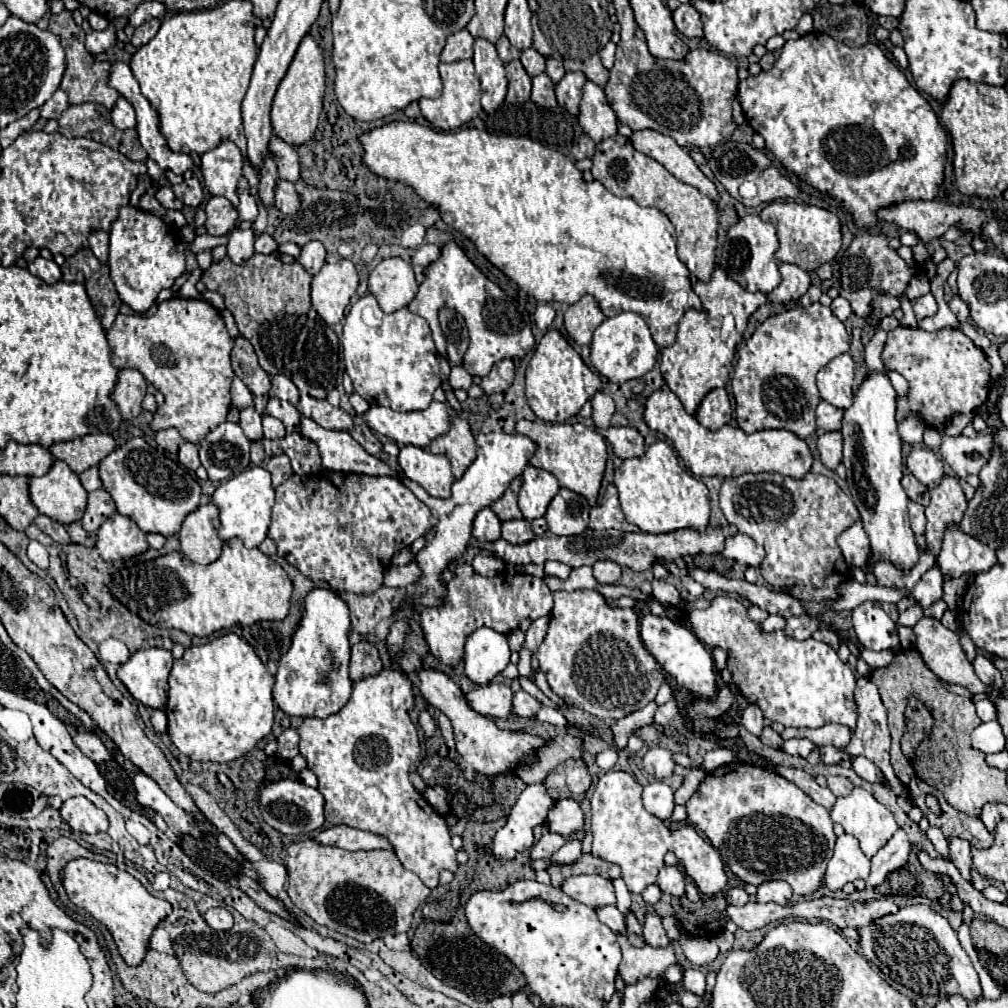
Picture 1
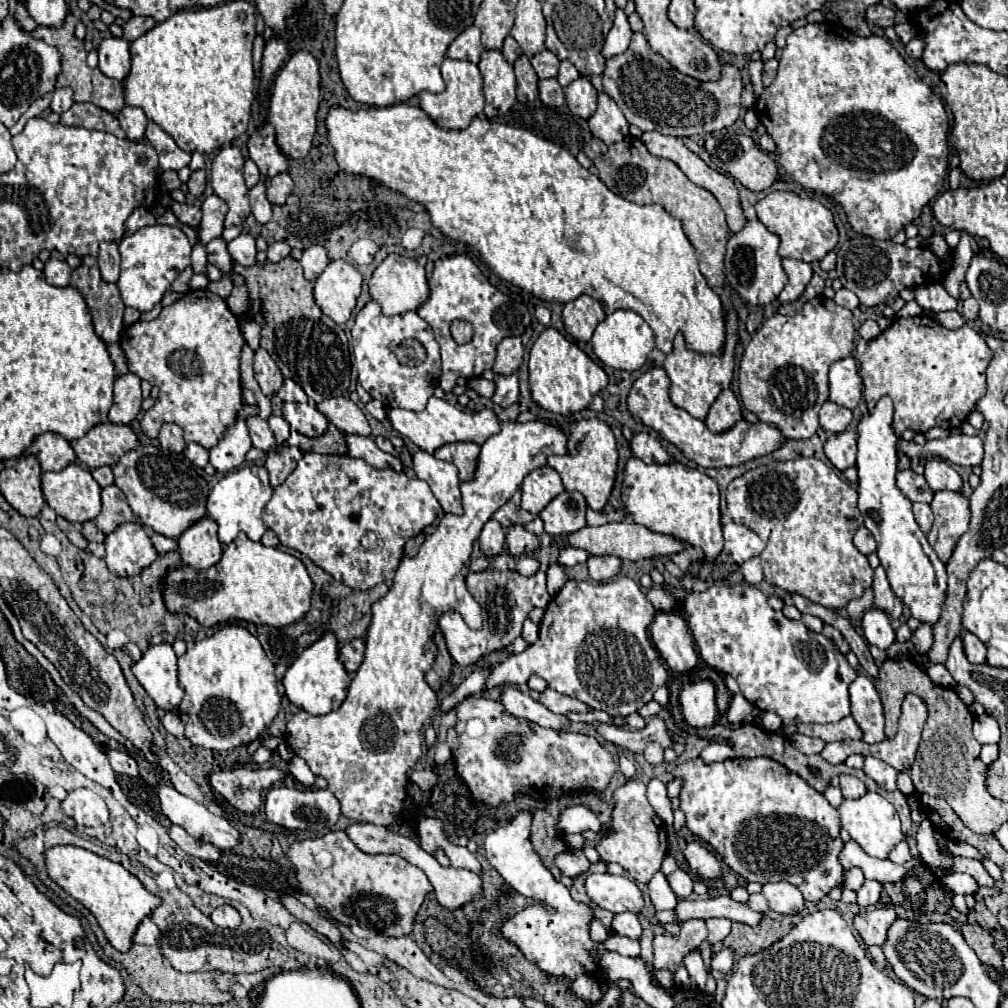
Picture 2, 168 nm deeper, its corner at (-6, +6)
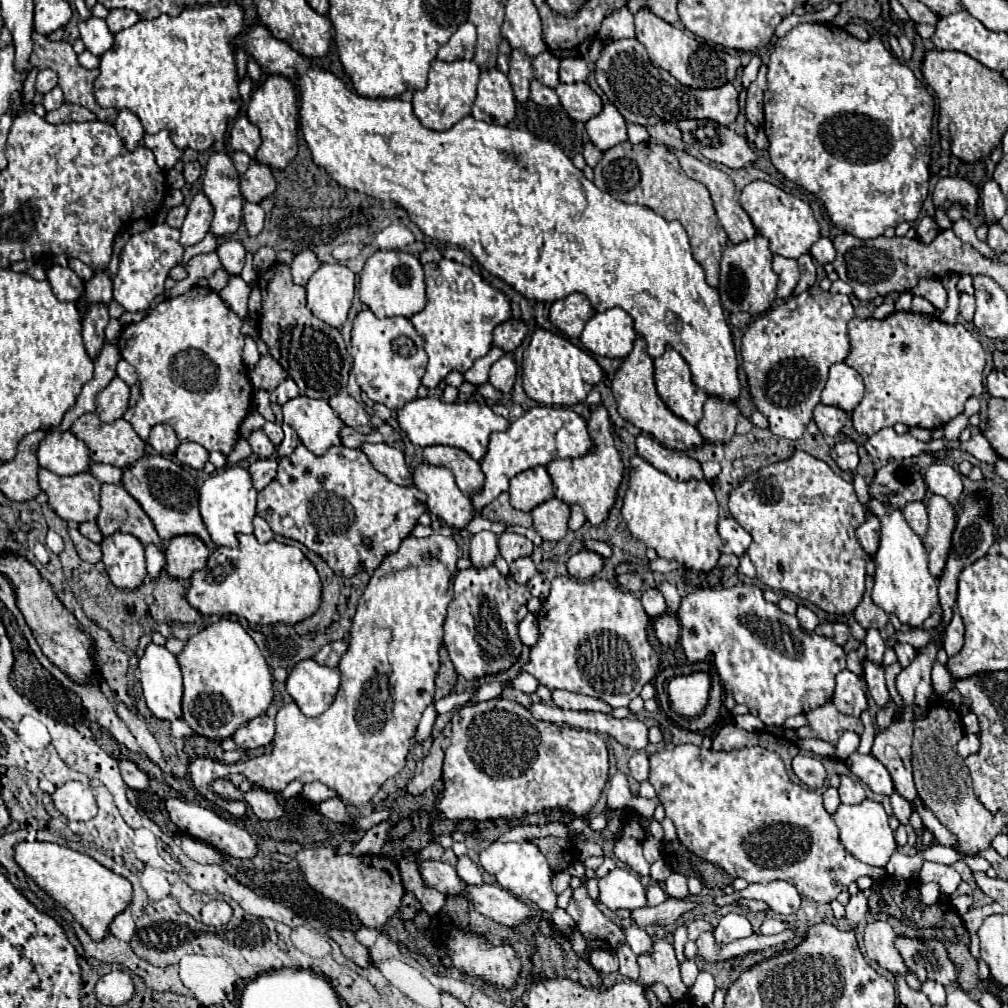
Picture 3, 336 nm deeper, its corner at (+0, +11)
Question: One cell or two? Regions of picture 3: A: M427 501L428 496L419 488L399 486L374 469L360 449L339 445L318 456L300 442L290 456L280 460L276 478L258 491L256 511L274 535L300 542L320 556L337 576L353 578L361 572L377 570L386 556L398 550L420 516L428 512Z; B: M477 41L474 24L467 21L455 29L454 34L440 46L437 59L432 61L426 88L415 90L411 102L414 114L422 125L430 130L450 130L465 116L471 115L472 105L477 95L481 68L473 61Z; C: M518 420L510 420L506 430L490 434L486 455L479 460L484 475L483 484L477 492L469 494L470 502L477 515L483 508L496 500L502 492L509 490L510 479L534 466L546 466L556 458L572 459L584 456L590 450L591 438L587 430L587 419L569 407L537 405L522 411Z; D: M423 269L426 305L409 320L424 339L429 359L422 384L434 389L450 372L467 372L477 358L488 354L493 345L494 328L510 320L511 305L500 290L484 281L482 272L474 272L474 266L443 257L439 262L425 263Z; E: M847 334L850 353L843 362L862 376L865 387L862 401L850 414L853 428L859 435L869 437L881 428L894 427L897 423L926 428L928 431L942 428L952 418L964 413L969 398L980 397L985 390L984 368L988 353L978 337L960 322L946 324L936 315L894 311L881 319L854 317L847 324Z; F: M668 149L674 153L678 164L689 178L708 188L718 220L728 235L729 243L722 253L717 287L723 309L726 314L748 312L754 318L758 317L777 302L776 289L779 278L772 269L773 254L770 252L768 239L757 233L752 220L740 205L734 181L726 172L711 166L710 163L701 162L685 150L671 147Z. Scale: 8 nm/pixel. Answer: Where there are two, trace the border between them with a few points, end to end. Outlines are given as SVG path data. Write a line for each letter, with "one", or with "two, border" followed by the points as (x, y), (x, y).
A: one
B: two, border (437, 59), (444, 59), (446, 61), (453, 59), (472, 60)
C: one
D: one
E: one
F: two, border (756, 232), (747, 239), (737, 243), (729, 243)

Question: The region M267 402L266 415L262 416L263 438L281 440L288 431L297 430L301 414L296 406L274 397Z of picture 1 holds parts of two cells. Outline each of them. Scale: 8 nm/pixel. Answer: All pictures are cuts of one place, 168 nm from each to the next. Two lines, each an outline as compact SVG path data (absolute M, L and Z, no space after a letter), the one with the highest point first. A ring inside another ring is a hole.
M269 397L267 402L266 414L273 416L275 419L280 419L284 423L286 430L297 430L301 414L296 409L296 406L283 399L274 399L274 397Z
M268 414L262 416L262 426L263 438L266 438L267 440L281 440L288 432L284 423L282 423L280 419L275 419L273 416Z

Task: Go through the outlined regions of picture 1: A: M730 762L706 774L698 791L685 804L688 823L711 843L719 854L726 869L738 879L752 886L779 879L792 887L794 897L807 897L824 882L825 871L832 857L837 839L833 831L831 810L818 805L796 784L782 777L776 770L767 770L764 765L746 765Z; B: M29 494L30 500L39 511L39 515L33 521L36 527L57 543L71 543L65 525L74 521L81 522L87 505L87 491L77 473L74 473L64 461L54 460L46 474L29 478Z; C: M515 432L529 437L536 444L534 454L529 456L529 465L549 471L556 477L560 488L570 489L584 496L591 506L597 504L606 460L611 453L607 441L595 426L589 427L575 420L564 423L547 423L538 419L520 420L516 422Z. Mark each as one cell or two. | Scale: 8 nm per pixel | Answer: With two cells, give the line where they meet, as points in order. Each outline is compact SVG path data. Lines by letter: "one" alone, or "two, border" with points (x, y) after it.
A: one
B: two, border (39, 514), (45, 514), (64, 525)
C: one

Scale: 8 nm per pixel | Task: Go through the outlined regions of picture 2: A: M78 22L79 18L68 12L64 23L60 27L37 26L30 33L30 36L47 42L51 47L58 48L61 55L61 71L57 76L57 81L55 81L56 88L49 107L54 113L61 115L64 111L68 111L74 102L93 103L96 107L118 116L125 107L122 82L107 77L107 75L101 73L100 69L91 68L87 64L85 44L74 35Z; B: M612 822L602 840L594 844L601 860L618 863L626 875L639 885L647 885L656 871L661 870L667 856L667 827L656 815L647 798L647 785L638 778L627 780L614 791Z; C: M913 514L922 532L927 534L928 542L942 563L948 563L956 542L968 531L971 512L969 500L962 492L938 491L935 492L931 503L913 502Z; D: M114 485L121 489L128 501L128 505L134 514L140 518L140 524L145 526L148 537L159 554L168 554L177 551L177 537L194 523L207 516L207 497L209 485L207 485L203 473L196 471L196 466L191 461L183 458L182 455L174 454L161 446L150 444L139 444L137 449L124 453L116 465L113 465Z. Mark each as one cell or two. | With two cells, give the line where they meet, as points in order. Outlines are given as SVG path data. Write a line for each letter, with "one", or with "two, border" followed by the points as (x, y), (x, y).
A: two, border (56, 87), (69, 87), (72, 92), (72, 98), (75, 101)
B: one
C: two, border (929, 504), (933, 521), (927, 534)
D: two, border (145, 528), (151, 527), (157, 532), (173, 539)

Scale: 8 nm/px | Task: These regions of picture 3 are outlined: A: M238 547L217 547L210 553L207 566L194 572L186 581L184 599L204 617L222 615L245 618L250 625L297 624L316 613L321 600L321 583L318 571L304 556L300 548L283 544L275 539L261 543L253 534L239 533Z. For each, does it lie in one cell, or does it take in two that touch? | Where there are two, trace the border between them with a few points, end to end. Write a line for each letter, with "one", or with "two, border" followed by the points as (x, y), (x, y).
A: one

